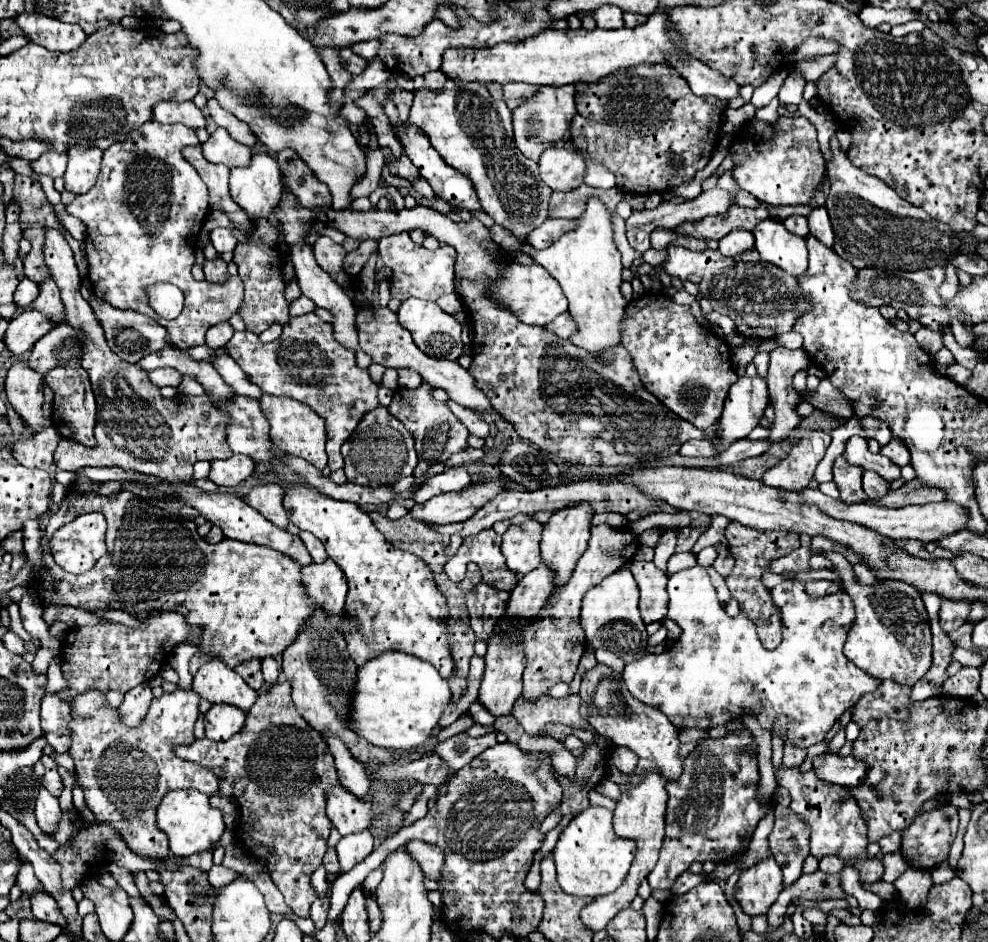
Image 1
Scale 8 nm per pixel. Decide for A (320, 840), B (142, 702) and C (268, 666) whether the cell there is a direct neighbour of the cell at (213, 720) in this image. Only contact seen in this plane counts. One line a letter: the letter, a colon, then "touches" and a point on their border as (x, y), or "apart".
A: touches (230, 736)
B: apart
C: apart

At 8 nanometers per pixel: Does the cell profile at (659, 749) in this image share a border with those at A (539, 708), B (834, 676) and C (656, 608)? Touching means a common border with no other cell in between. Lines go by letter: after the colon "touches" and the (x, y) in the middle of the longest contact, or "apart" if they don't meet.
A: touches (581, 715)
B: touches (648, 704)
C: apart

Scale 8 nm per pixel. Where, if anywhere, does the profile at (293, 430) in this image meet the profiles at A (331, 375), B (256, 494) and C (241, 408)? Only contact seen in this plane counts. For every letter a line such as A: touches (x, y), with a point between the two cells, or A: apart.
A: touches (312, 411)
B: apart
C: touches (267, 422)

